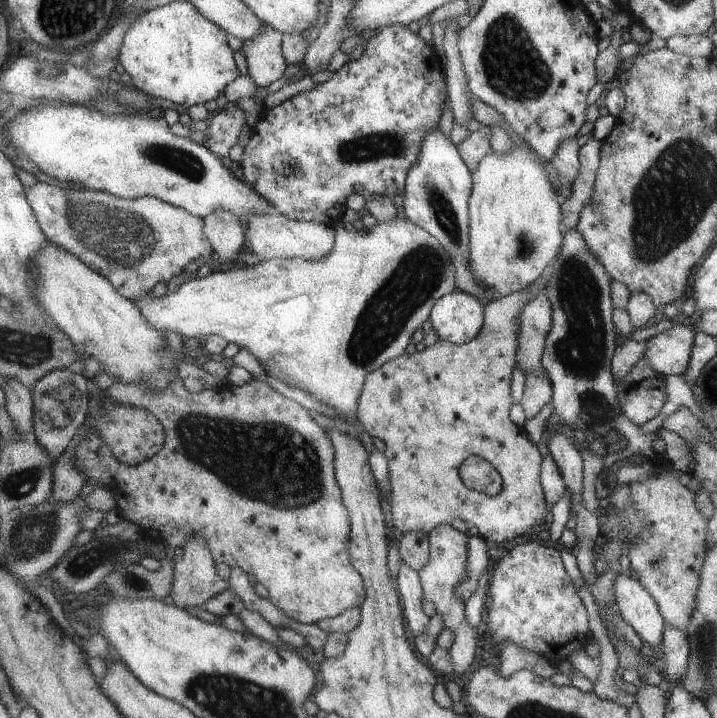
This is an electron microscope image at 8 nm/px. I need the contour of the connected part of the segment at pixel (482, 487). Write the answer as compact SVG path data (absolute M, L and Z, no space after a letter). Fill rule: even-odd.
M470 456L459 472L467 487L489 496L497 496L505 487L498 468L480 456Z

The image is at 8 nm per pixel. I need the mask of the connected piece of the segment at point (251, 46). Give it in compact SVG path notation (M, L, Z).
M264 25L263 32L255 36L255 40L243 40L241 52L247 62L247 72L259 88L281 80L287 72L283 35L273 26Z

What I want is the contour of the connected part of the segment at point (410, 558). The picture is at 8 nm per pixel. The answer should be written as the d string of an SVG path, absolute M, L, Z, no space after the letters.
M409 532L400 538L399 554L405 566L409 566L415 572L423 572L429 566L430 534L425 532Z

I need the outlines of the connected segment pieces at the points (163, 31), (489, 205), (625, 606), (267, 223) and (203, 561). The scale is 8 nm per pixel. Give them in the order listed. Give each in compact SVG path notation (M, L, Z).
M175 1L139 16L139 20L125 34L119 60L130 76L134 88L149 94L155 100L185 108L205 104L209 100L217 100L219 96L225 95L227 86L241 76L235 64L235 51L227 42L227 33L210 18L203 16L191 2Z
M514 144L513 148L507 154L499 154L493 151L489 156L479 163L479 170L472 174L473 190L470 198L469 210L471 214L470 227L471 227L471 250L469 252L469 262L471 262L471 272L477 280L477 284L481 284L487 292L491 292L494 299L503 298L507 294L524 290L531 284L543 276L547 271L549 264L553 262L558 256L558 252L562 246L562 209L561 199L558 193L554 191L554 187L550 181L550 175L546 171L545 165L538 159L538 156L531 152L531 148L525 148L521 144Z
M620 573L611 586L613 602L623 622L640 636L643 643L659 649L664 620L649 593L631 576Z
M279 213L276 216L251 215L245 229L246 245L261 261L271 259L305 259L321 260L331 254L336 243L336 230L334 227L309 222L308 220L291 220L291 217Z
M201 537L184 544L182 561L176 564L175 582L170 597L179 608L204 608L205 604L224 590L229 583L215 568L215 559Z

